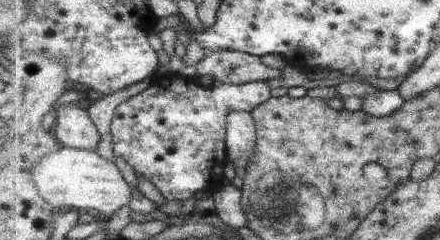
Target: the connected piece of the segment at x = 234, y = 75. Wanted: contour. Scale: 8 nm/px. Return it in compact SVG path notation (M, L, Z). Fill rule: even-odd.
M227 50L205 55L197 65L186 67L178 55L172 55L170 70L196 77L212 76L214 84L245 85L256 81L278 83L284 77L280 69L268 67L262 58L246 52Z

